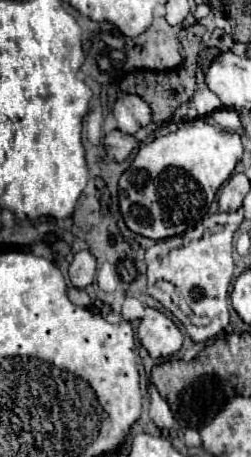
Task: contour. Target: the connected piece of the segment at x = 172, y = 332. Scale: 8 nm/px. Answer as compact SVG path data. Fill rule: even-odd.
M145 309L145 317L137 329L139 343L149 351L153 359L169 357L181 349L183 335L177 325L157 309Z

